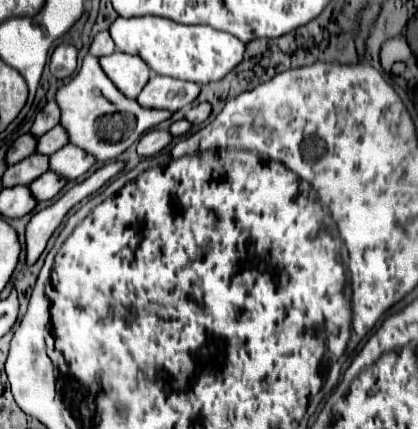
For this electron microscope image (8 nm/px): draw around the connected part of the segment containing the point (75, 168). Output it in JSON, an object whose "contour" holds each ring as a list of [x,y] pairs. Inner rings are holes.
{"contour":[[[66,145],[62,149],[58,149],[54,155],[50,155],[50,171],[68,179],[68,181],[76,181],[78,177],[82,177],[96,161],[86,155],[82,149],[74,147],[74,145]]]}

